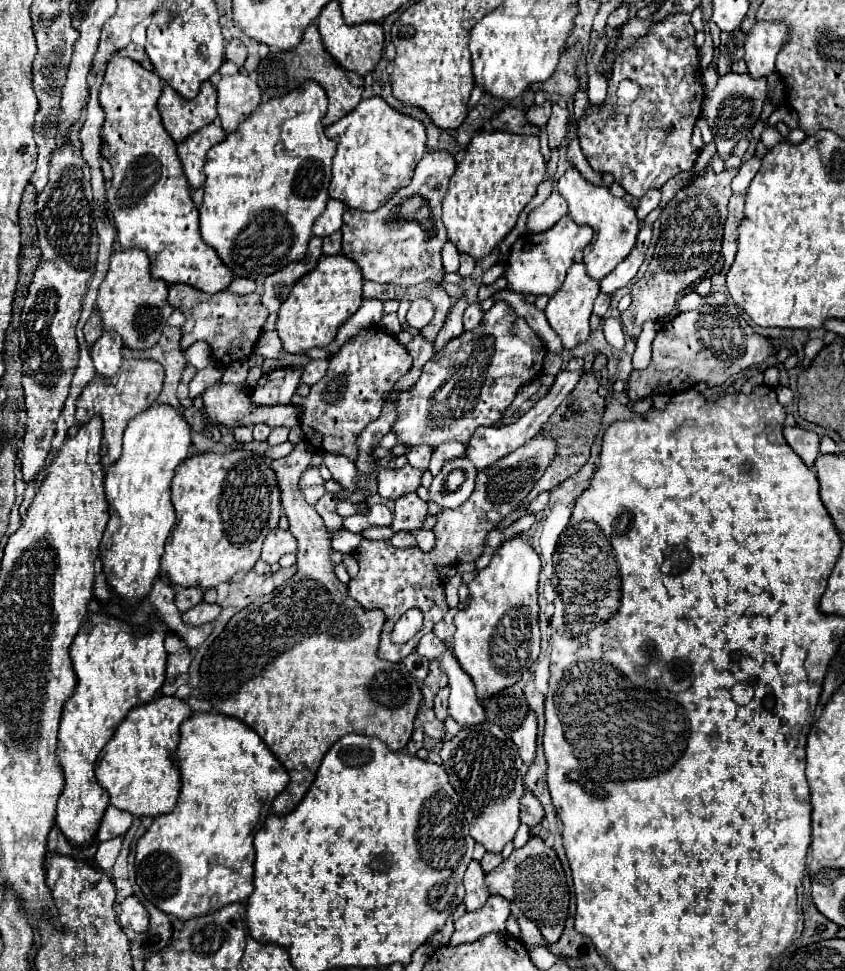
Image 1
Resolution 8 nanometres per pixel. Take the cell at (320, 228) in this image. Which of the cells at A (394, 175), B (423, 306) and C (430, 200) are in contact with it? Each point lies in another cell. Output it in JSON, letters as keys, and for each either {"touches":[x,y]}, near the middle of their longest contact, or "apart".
{"A":{"touches":[340,200]},"B":"apart","C":{"touches":[342,218]}}

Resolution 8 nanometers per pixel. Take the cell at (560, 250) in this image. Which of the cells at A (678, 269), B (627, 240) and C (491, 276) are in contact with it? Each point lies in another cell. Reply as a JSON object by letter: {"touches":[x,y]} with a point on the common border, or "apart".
{"A":"apart","B":{"touches":[582,225]},"C":{"touches":[505,269]}}

